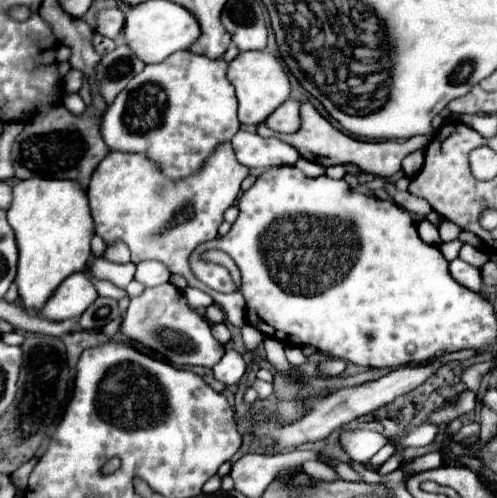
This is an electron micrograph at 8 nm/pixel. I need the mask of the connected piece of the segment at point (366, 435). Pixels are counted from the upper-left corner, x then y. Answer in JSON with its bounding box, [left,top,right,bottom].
[339,428,387,462]

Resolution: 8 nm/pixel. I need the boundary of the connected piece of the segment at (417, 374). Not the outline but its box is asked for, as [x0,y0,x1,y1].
[273,350,481,448]

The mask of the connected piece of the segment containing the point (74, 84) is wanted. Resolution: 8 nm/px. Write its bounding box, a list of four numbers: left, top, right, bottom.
[63,68,83,92]

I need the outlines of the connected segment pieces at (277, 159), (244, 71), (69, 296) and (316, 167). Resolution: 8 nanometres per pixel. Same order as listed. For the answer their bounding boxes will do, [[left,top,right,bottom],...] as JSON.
[[231,130,301,170],[227,50,291,124],[39,272,97,322],[295,158,325,176]]

